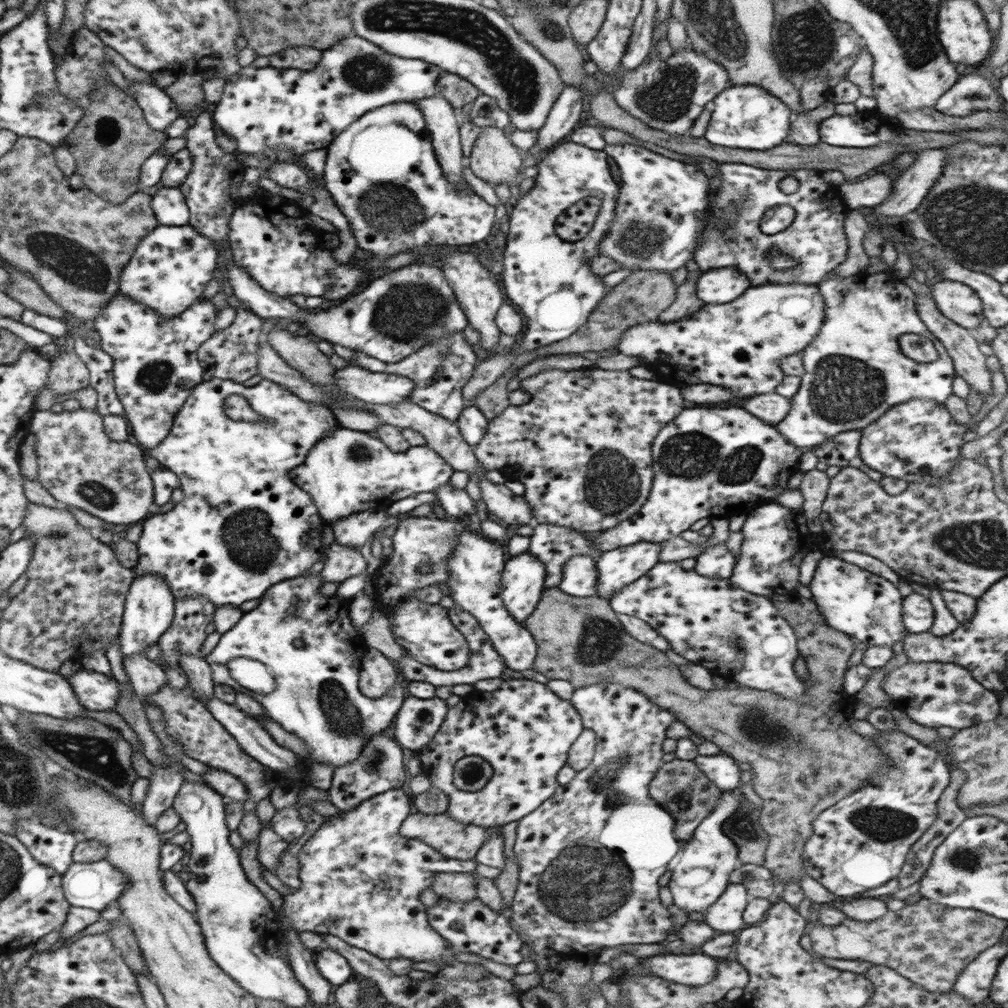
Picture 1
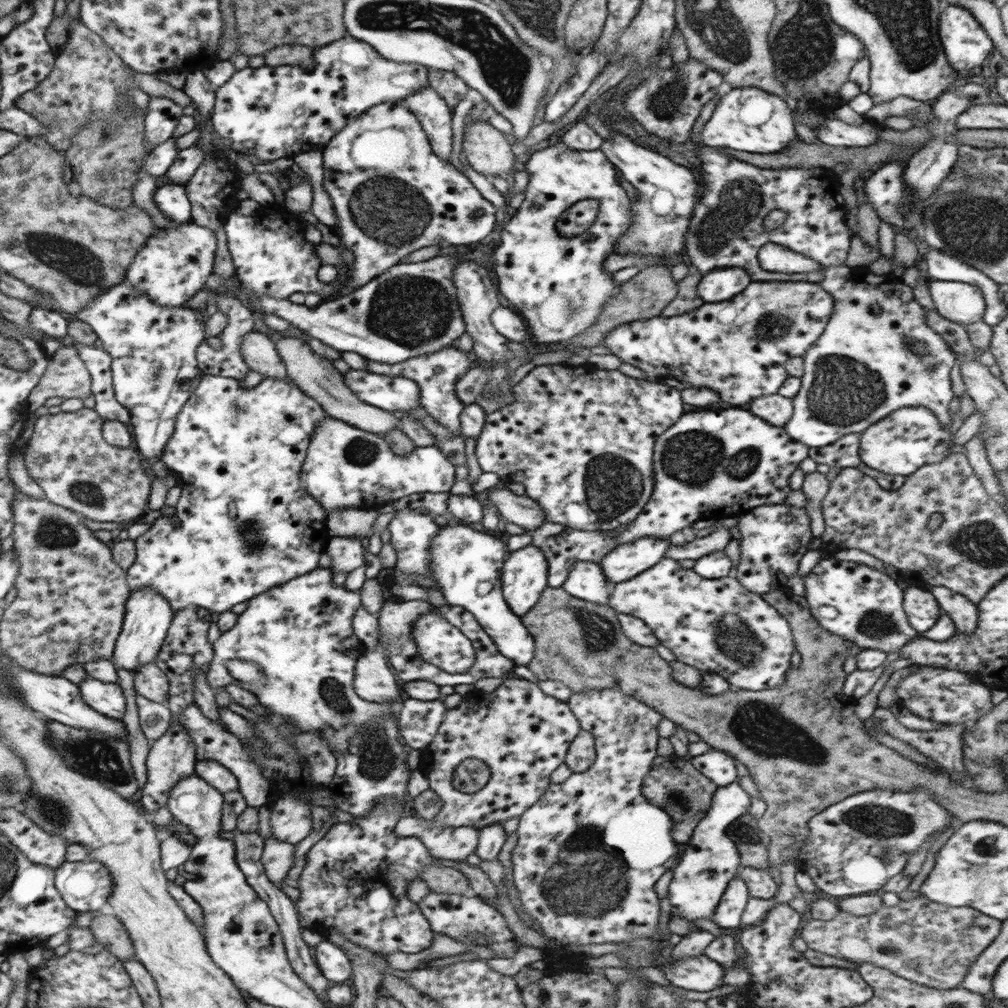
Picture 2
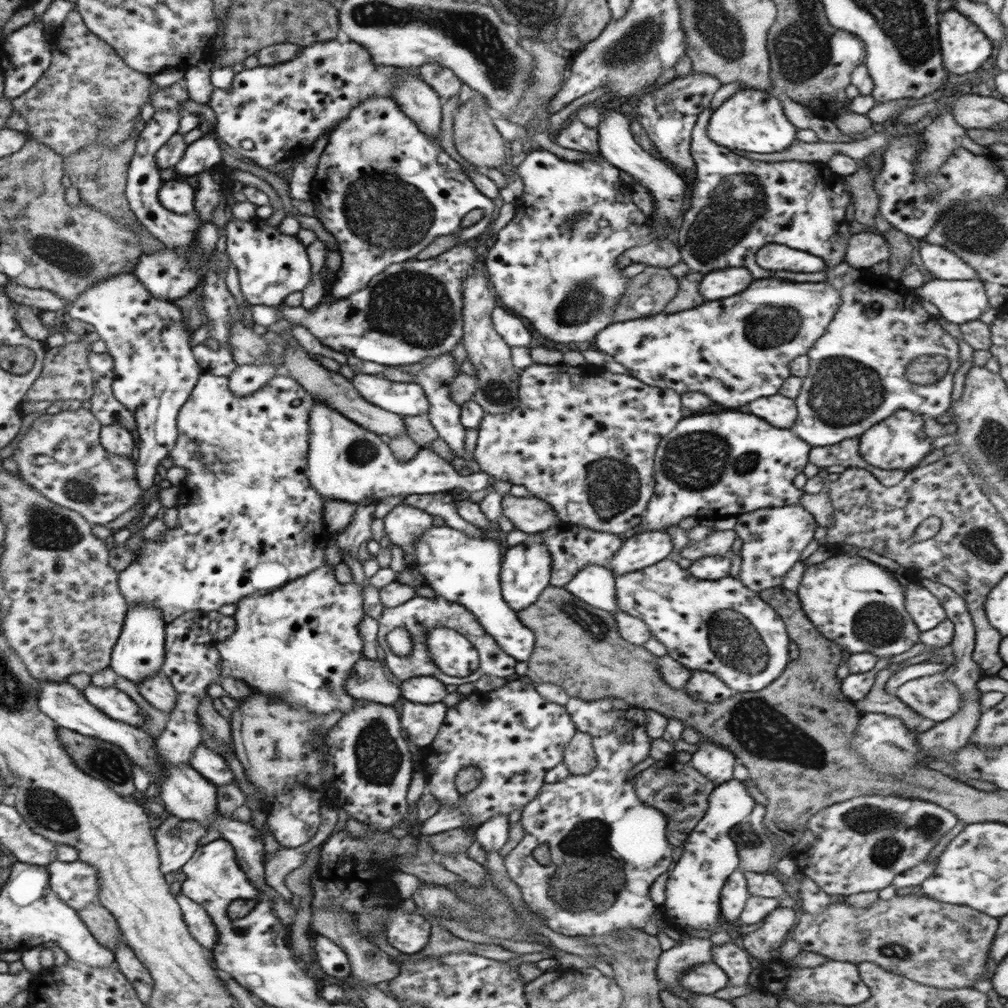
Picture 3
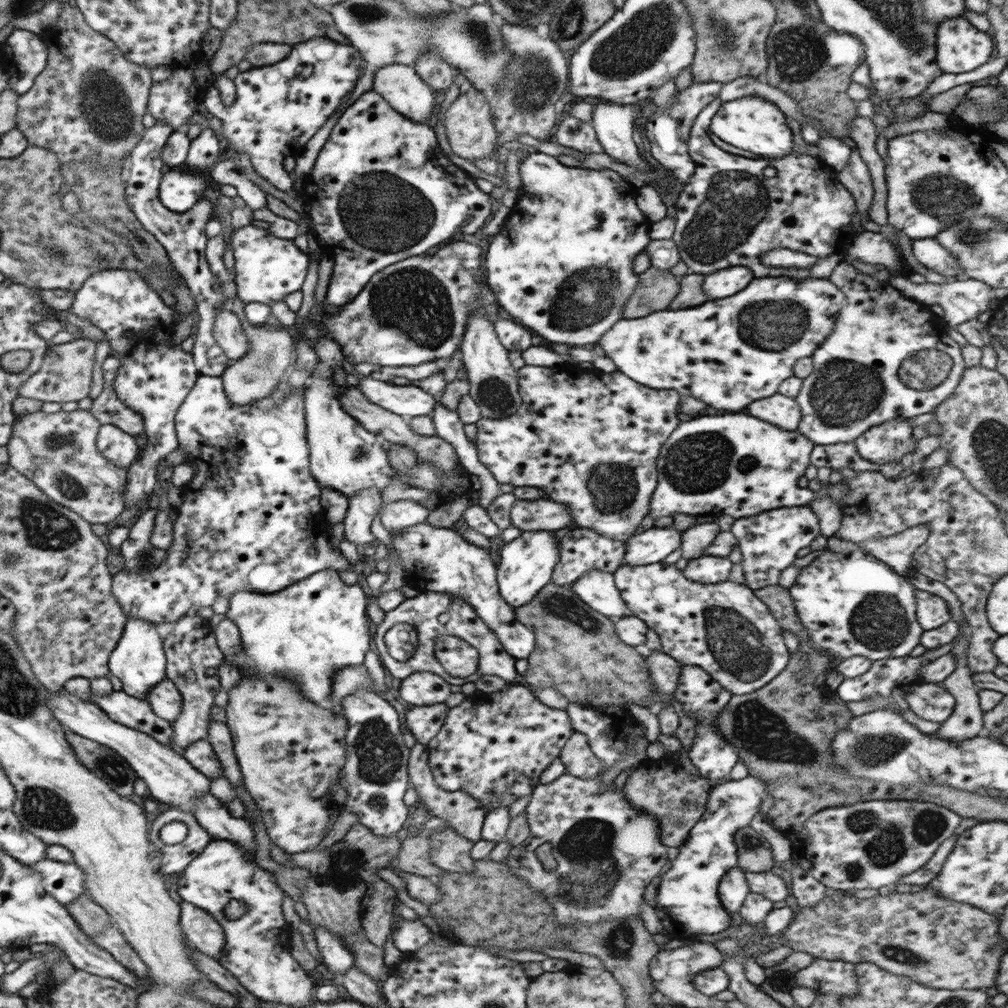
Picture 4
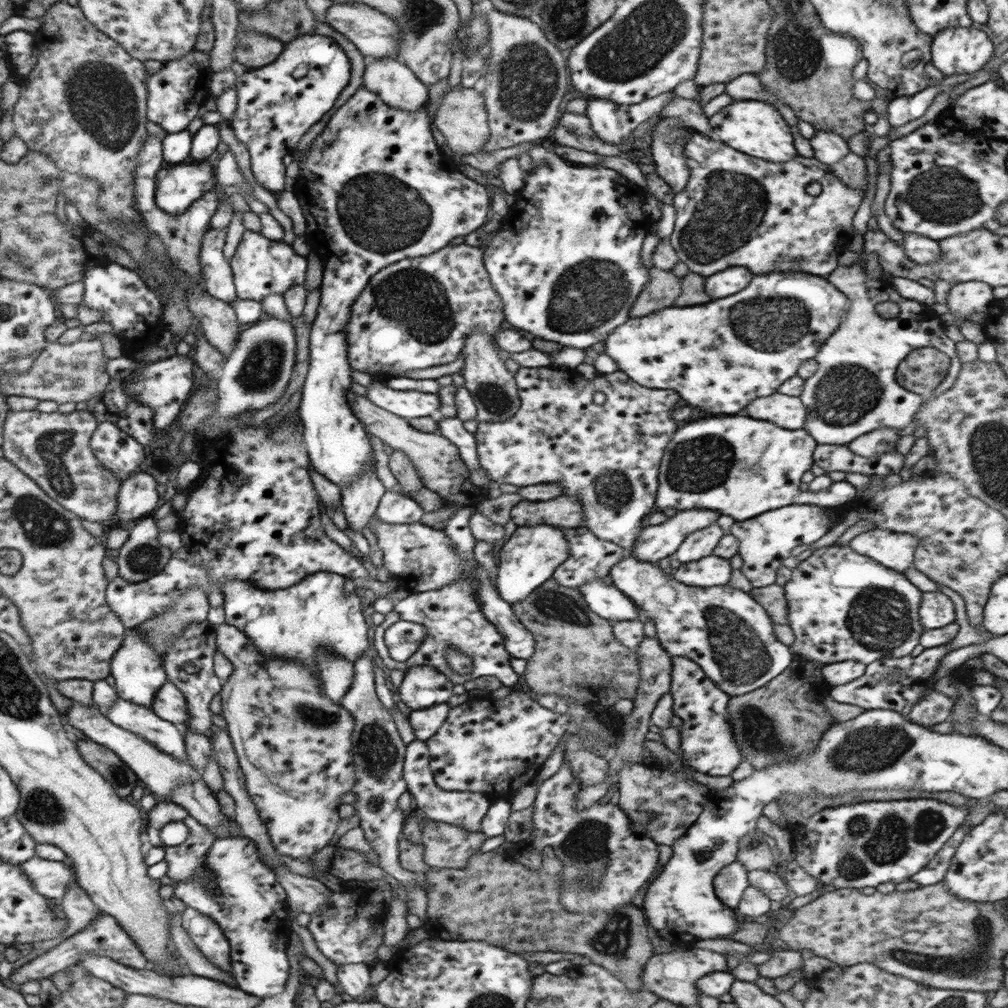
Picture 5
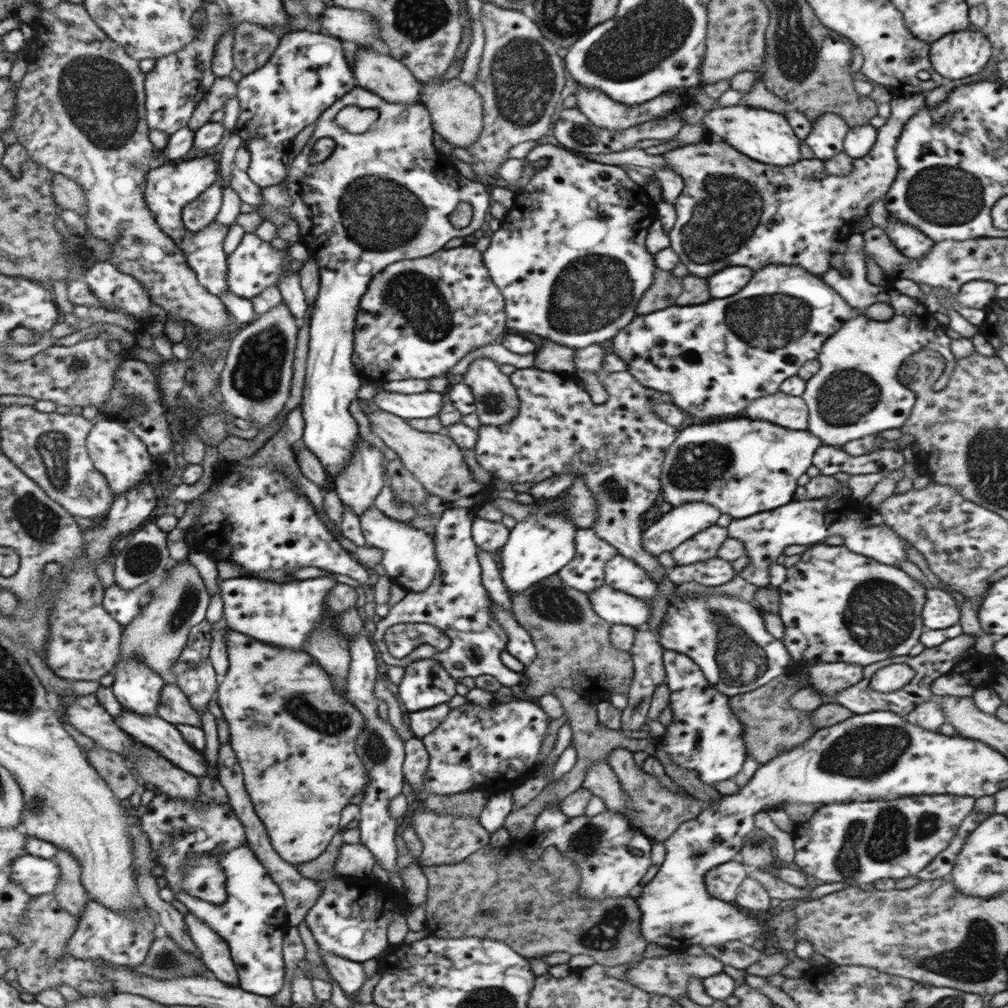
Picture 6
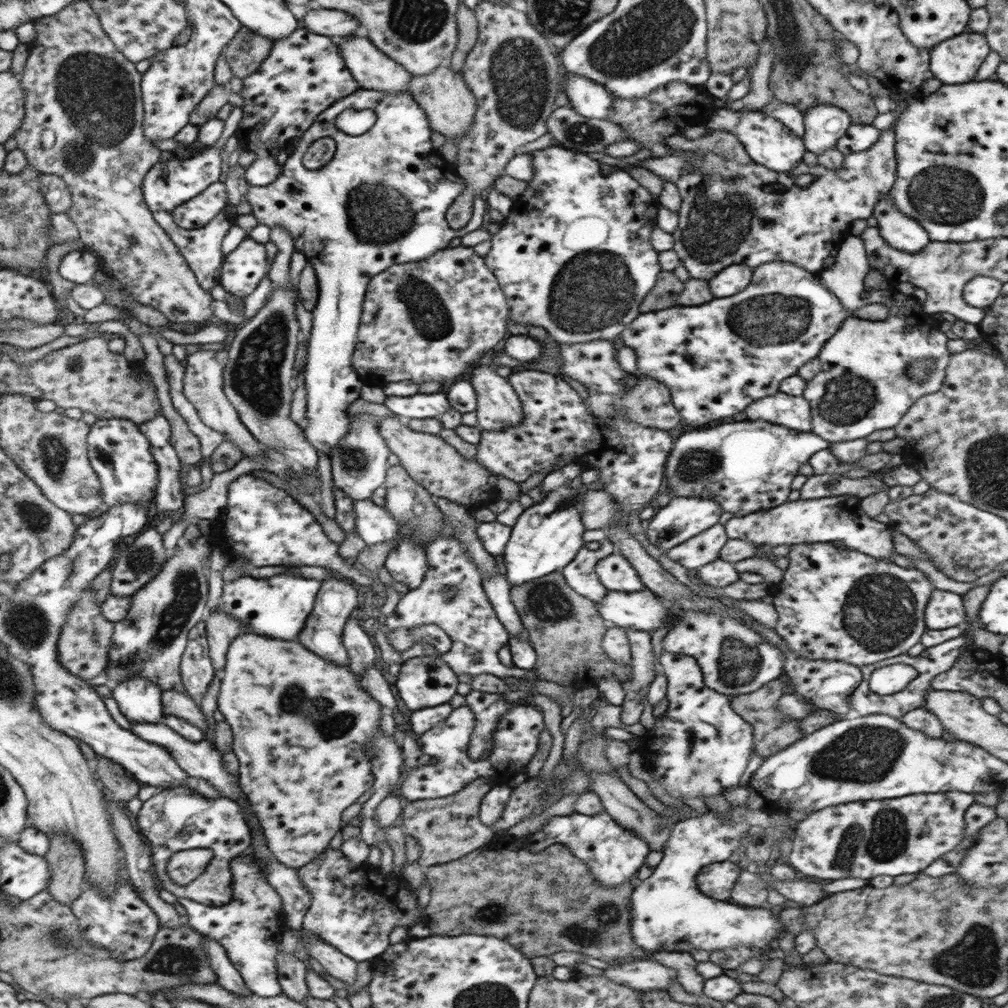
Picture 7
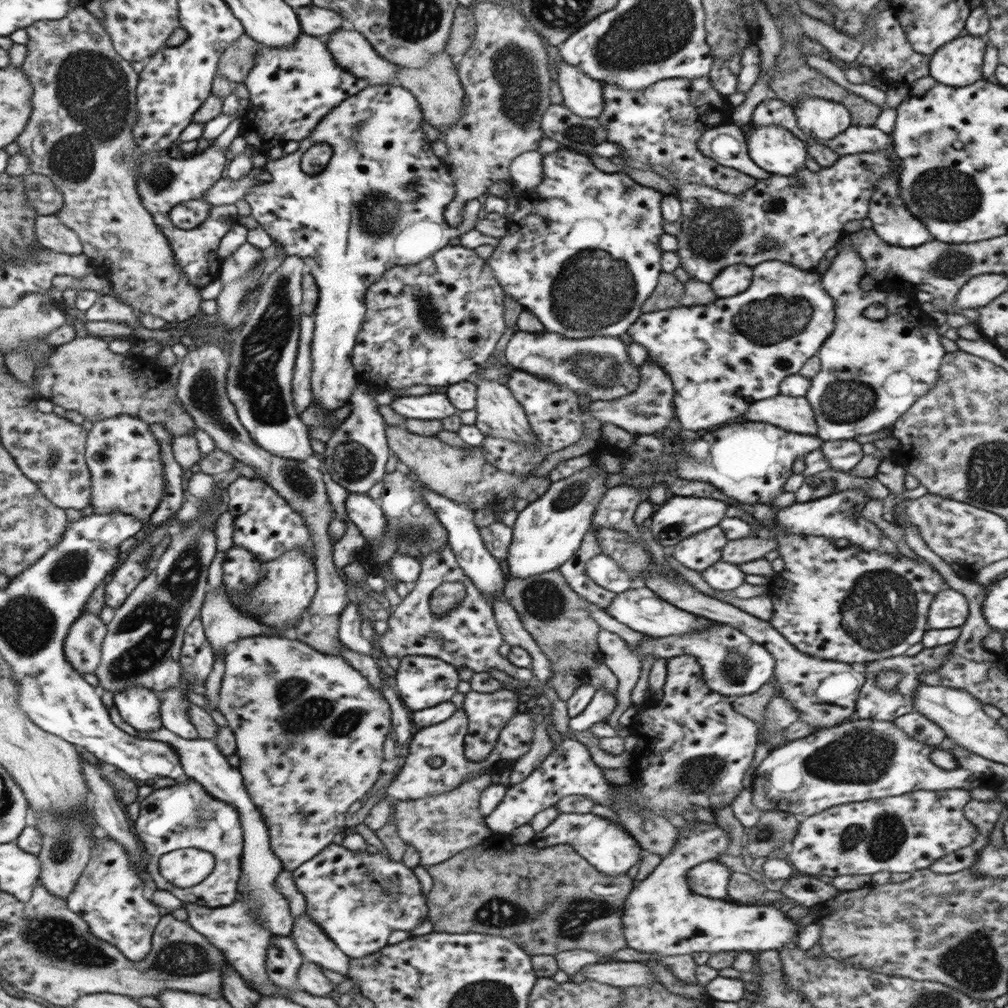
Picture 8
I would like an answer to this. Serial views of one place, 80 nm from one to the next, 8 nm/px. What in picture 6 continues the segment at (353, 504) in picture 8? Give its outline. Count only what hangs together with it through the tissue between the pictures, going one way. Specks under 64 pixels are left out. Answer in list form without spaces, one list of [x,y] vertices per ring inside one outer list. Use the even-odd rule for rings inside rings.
[[[376,507],[367,509],[360,518],[360,528],[366,544],[383,550],[381,564],[386,569],[386,575],[393,580],[393,584],[403,587],[407,592],[425,591],[439,573],[433,533],[392,520]]]

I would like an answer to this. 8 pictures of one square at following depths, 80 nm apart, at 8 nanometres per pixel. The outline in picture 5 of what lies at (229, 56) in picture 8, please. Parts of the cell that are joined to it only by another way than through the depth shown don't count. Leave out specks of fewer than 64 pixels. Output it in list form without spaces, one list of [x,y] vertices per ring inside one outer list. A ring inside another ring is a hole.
[[[247,33],[235,46],[235,60],[244,64],[248,70],[257,69],[274,62],[285,43],[263,34]]]

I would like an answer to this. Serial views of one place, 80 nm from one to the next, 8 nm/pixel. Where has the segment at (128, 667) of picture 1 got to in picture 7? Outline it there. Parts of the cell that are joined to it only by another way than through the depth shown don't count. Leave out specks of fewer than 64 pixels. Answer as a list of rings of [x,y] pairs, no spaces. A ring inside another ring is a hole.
[[[164,690],[161,698],[164,715],[174,715],[174,718],[186,720],[191,726],[196,726],[202,733],[208,731],[208,720],[200,710],[199,703],[188,694],[180,694],[175,690]]]

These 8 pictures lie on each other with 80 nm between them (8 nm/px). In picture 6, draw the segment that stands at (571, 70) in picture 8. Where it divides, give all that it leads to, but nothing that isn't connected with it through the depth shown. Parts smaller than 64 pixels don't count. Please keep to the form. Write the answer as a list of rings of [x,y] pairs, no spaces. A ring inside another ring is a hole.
[[[578,84],[577,109],[596,126],[609,131],[621,131],[654,118],[664,118],[675,110],[674,96],[663,93],[639,105],[623,105],[601,90]]]

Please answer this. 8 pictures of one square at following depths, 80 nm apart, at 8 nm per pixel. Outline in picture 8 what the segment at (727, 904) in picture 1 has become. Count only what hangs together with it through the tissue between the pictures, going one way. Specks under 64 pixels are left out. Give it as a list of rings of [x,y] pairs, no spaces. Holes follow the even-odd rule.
[[[717,861],[704,862],[689,868],[687,881],[692,892],[708,898],[728,900],[727,886],[732,872]]]

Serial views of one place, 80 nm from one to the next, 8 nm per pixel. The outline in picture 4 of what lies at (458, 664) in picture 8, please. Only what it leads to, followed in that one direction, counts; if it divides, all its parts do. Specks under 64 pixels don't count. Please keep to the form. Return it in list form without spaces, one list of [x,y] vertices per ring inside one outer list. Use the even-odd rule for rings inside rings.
[[[421,591],[419,595],[404,599],[397,608],[385,612],[384,620],[377,626],[372,637],[373,649],[378,651],[381,664],[391,672],[391,678],[406,678],[413,672],[431,672],[440,675],[448,684],[463,685],[466,682],[475,682],[480,676],[498,676],[506,682],[512,683],[520,680],[520,675],[514,668],[516,659],[510,656],[502,646],[496,633],[476,614],[476,611],[461,596],[450,593],[437,593]],[[400,622],[407,622],[416,628],[418,633],[418,646],[416,652],[408,660],[400,662],[394,659],[384,644],[384,634],[389,628]],[[451,634],[472,645],[479,653],[477,671],[467,677],[453,677],[435,657],[435,644],[439,636]]]

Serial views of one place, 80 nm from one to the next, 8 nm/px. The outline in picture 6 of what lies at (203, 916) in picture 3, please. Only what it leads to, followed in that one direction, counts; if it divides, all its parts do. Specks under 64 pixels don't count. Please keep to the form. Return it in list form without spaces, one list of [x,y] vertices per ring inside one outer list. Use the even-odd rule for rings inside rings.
[[[191,912],[185,916],[185,923],[210,973],[228,986],[240,987],[240,979],[231,959],[228,943],[207,924],[200,922]]]

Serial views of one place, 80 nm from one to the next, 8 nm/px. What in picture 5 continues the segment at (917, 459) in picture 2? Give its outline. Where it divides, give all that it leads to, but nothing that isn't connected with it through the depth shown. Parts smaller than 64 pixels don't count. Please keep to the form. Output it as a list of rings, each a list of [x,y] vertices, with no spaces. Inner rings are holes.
[[[879,428],[863,434],[848,443],[848,448],[863,457],[879,457],[881,454],[896,451],[896,442],[900,439],[900,428]]]

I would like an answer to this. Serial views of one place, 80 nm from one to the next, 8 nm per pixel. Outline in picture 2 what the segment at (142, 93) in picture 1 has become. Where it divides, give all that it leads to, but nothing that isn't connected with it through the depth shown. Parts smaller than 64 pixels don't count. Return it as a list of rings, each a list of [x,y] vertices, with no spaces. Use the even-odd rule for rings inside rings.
[[[151,97],[145,111],[145,146],[149,152],[172,137],[178,120],[188,110],[166,97]]]

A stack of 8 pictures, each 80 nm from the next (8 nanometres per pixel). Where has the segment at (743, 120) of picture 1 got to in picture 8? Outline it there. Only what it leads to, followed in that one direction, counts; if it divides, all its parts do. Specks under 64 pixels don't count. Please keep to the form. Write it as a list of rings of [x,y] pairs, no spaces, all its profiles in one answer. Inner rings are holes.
[[[757,126],[753,130],[744,132],[750,158],[766,172],[780,176],[792,176],[797,170],[805,168],[807,143],[782,126]]]

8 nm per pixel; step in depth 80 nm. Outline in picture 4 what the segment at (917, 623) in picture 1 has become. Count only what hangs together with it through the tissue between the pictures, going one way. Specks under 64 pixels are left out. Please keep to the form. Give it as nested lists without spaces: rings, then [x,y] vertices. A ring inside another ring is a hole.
[[[915,589],[915,595],[917,619],[924,631],[932,631],[951,619],[949,604],[943,598],[920,589]]]

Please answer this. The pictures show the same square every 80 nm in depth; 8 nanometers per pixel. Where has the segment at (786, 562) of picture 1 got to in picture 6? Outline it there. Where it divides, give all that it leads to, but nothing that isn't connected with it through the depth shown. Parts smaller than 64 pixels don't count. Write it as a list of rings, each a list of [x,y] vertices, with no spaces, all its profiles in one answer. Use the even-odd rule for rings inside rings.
[[[852,497],[794,500],[779,507],[775,510],[760,512],[749,518],[733,519],[727,527],[730,538],[737,538],[744,543],[745,556],[749,558],[749,565],[738,574],[750,584],[759,587],[769,585],[768,569],[776,564],[778,556],[784,553],[787,546],[791,544],[817,545],[834,534],[842,536],[843,544],[848,547],[848,550],[863,554],[885,565],[899,567],[899,564],[907,559],[907,550],[911,544],[890,528],[866,526],[863,521],[865,518],[856,516],[861,505]]]

